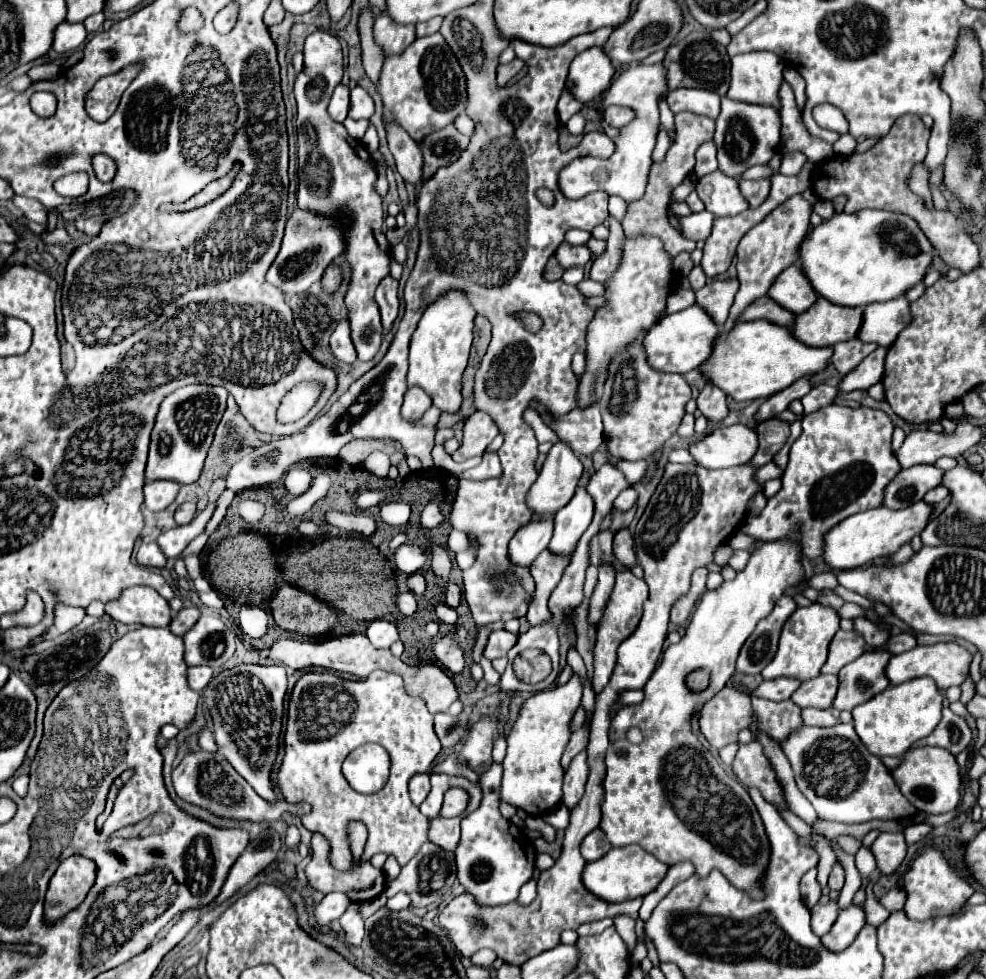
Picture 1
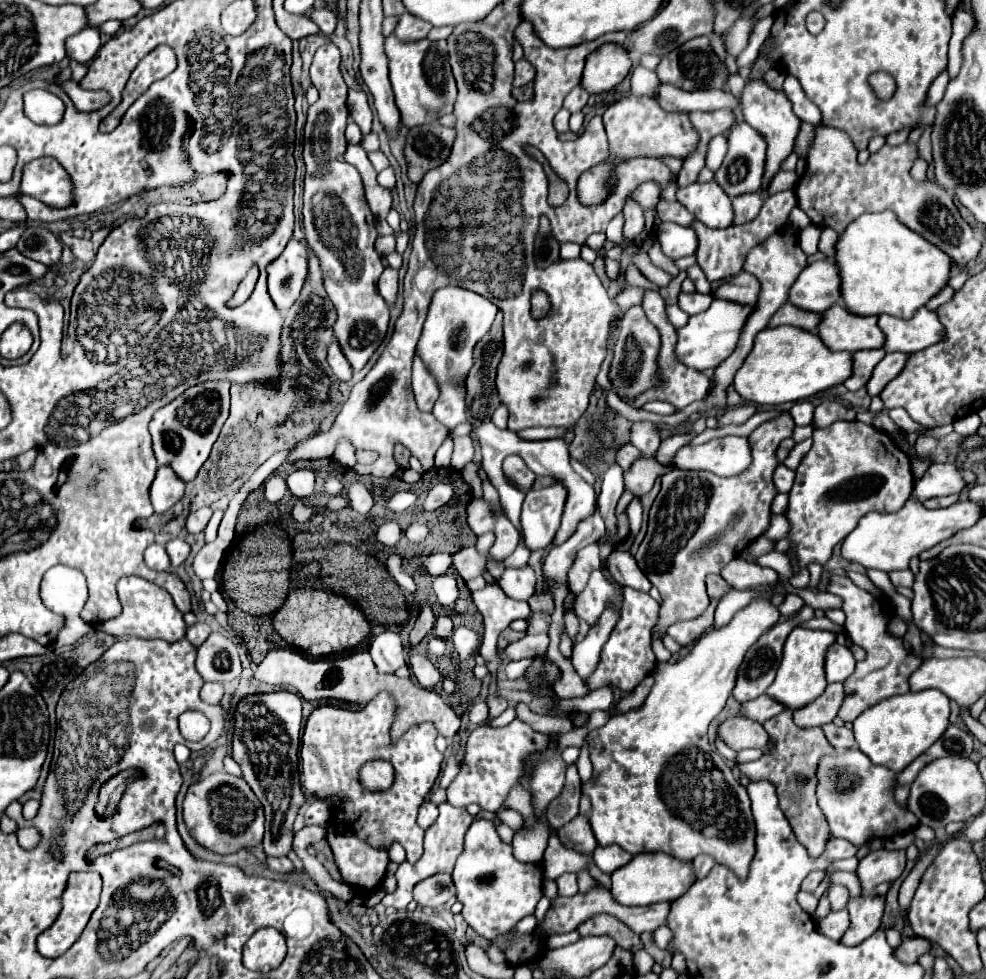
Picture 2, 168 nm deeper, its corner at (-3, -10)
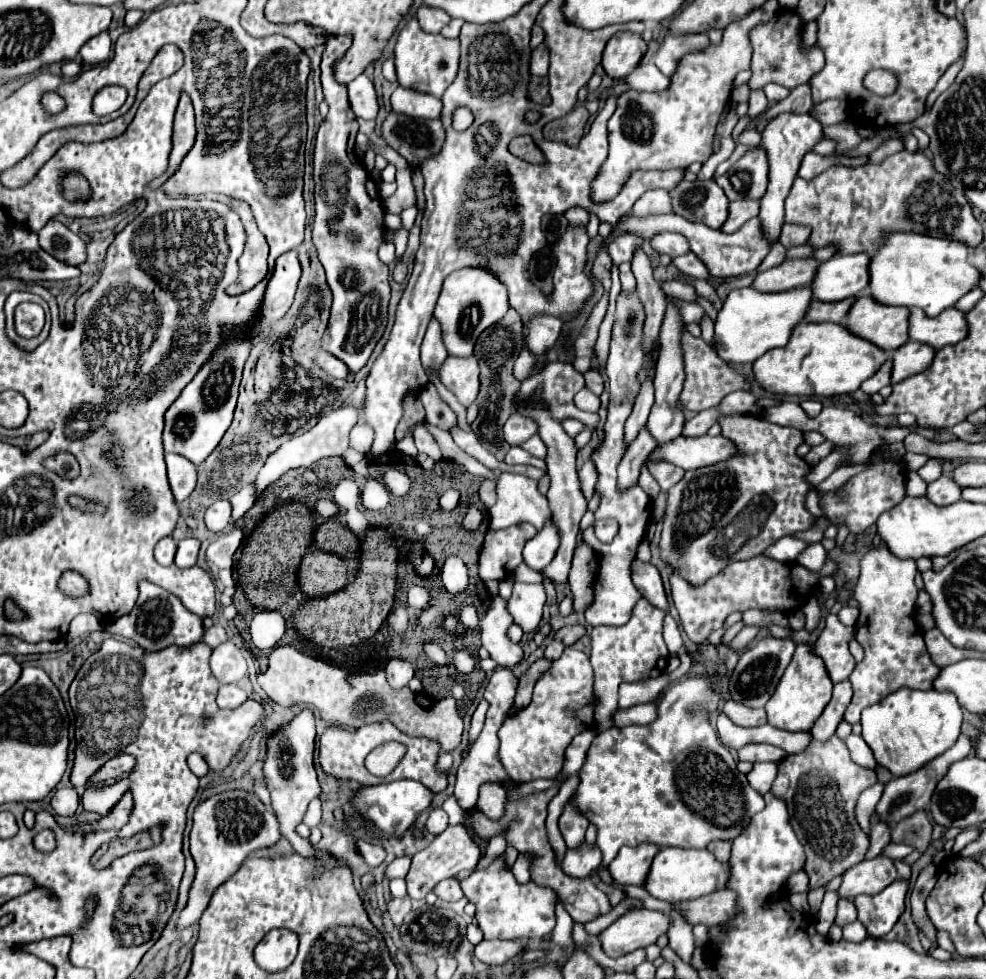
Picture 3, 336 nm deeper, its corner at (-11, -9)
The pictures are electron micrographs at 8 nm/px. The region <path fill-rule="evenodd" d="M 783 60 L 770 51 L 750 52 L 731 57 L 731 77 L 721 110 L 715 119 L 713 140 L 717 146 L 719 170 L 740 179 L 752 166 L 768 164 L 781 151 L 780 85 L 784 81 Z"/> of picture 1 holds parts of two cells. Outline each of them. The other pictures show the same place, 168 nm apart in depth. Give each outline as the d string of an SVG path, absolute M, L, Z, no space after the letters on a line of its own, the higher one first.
M770 51L750 52L731 57L731 77L725 97L747 104L775 107L778 113L781 112L779 91L784 81L782 70L785 66L784 61Z
M722 97L713 136L717 146L719 170L730 178L740 179L752 166L768 164L774 154L781 151L781 127L781 116L775 107L747 104Z

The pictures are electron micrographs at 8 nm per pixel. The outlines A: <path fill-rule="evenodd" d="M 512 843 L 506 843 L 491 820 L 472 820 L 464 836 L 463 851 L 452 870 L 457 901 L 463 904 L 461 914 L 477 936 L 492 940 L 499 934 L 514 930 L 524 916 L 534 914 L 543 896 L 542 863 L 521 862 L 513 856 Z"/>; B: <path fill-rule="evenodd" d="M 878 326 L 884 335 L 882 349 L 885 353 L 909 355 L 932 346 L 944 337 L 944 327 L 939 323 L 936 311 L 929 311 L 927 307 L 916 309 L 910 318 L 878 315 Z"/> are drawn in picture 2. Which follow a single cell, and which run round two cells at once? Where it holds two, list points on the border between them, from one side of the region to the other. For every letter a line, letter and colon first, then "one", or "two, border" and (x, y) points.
A: one
B: one

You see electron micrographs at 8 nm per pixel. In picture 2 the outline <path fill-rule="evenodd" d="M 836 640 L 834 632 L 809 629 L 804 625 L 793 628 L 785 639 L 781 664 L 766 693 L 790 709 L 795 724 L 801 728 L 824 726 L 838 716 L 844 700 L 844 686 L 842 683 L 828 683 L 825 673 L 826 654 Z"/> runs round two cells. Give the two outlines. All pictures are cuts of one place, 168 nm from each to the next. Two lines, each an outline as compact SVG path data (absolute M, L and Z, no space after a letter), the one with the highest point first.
M804 625L793 628L785 639L781 664L777 668L776 677L767 687L768 696L791 711L804 707L821 696L828 685L825 673L826 654L836 640L837 635L834 632L809 629Z
M828 683L823 694L804 707L792 711L792 718L801 728L820 727L831 723L838 716L844 700L842 683Z

